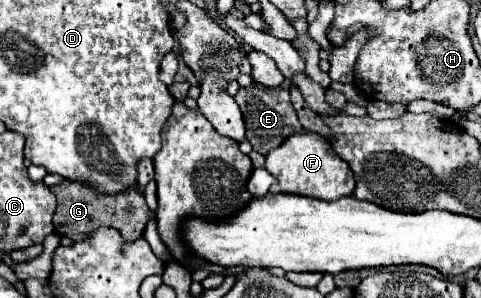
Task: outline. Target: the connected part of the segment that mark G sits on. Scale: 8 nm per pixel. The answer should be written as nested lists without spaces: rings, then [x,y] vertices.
[[[62,180],[60,184],[52,186],[50,190],[56,194],[57,208],[53,217],[53,225],[60,236],[68,234],[68,238],[78,242],[78,240],[86,240],[86,236],[90,236],[90,232],[94,232],[102,226],[116,228],[124,236],[126,242],[134,242],[138,238],[142,238],[142,234],[144,234],[144,228],[148,222],[148,204],[144,200],[144,194],[134,186],[120,194],[100,194],[82,182]]]

